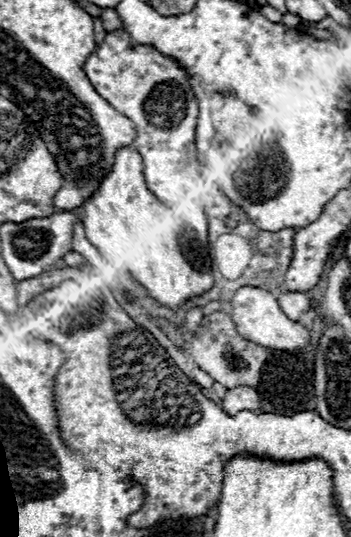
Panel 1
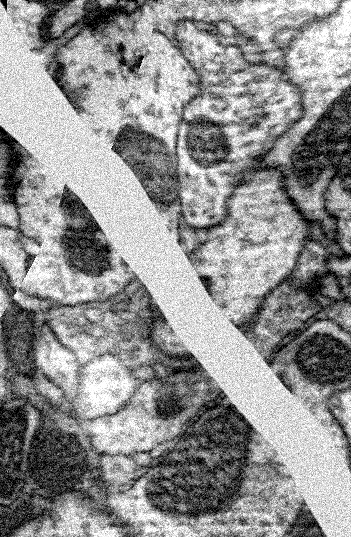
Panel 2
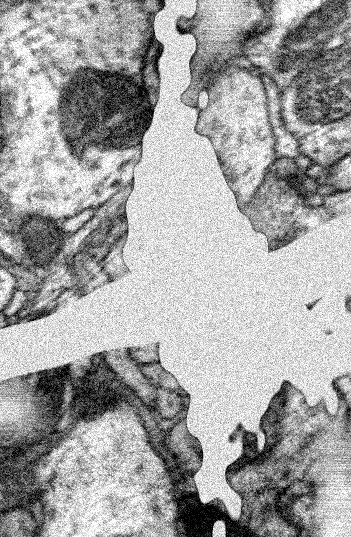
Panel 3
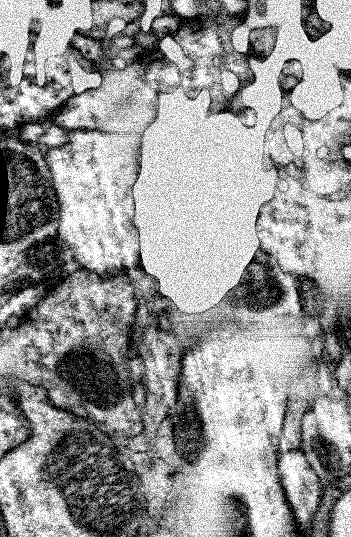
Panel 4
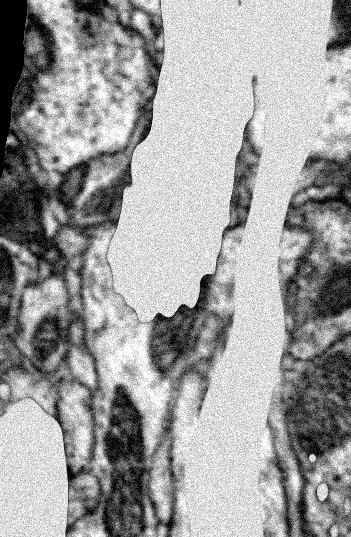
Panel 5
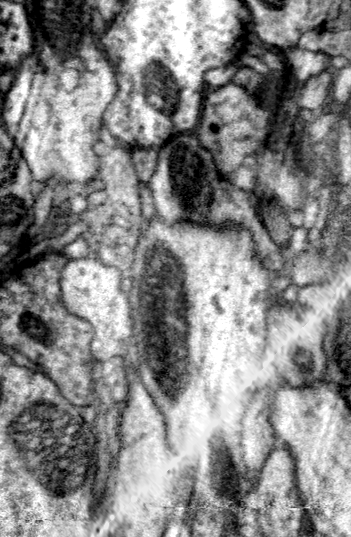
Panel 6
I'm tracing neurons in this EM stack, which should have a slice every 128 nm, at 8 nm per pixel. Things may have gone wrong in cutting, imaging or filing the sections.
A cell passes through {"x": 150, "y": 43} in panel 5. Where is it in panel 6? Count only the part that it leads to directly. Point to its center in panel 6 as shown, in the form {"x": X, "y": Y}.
{"x": 219, "y": 77}

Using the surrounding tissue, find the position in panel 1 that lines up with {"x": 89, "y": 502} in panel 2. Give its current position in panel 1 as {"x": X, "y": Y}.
{"x": 255, "y": 424}

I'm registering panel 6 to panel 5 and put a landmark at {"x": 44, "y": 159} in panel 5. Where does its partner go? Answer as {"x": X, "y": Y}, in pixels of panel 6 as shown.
{"x": 312, "y": 216}

